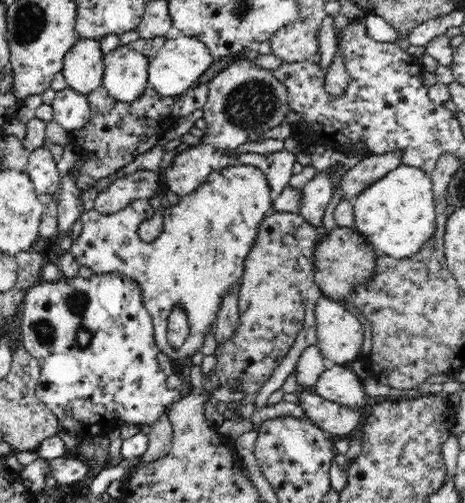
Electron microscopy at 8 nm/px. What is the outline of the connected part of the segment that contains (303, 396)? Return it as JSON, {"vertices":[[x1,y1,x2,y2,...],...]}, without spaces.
{"vertices":[[303,388,298,391,298,406,305,411,307,419,321,428,329,435,337,435,345,437,351,432,358,432,363,424,362,414,347,406,329,401,329,399,321,397,310,388]]}

